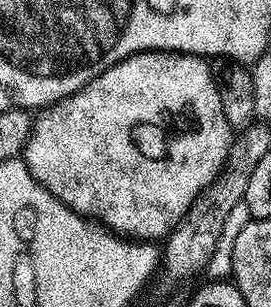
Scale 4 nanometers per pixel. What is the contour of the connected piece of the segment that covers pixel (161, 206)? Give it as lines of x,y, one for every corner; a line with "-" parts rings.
144,50
140,54
133,54
120,60
112,68
108,68
100,76
96,76
83,90
53,106
43,109
37,115
30,131
30,138
26,142
24,161
32,172
34,179
52,196
72,208
78,214
84,214
91,220
97,220
101,225
111,229
119,236
130,240
162,240
165,239
182,222
182,217
192,208
192,204
200,196
204,188
222,171
226,157
230,151
232,141
232,128
228,124
228,116
224,116
224,107
220,104
220,92
214,83
212,66
205,57
197,54
179,54
168,50

